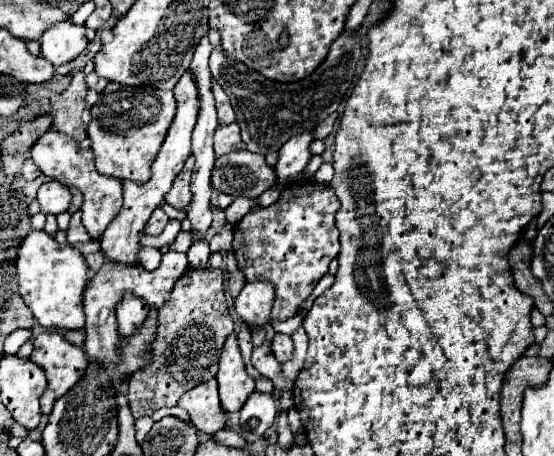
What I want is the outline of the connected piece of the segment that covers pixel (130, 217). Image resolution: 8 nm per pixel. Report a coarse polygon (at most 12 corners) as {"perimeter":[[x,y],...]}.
{"perimeter":[[187,71],[177,113],[145,185],[123,181],[125,203],[103,231],[107,259],[137,263],[151,213],[191,155],[199,91]]}

